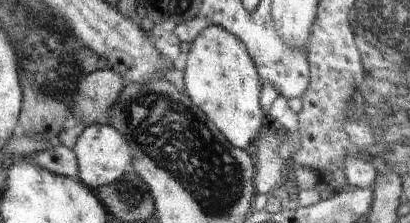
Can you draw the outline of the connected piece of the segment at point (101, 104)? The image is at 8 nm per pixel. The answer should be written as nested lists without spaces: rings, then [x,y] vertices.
[[[113,69],[85,74],[79,82],[79,96],[72,108],[73,117],[85,127],[107,122],[111,110],[126,85],[126,78]]]

